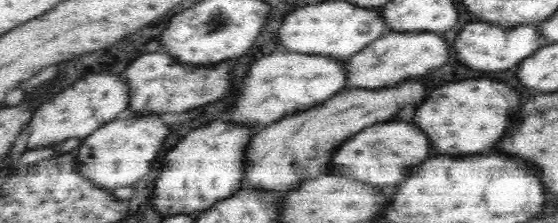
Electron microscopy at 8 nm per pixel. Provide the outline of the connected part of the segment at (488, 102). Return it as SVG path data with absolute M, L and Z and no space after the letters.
M465 79L459 83L447 83L443 87L431 91L431 95L425 99L425 103L417 109L415 123L429 135L435 153L449 153L449 155L481 153L481 151L493 149L495 145L491 145L491 143L499 141L505 135L505 131L509 129L513 115L515 115L515 111L519 111L519 107L521 107L521 97L509 85L505 85L501 81L493 81L493 79Z

